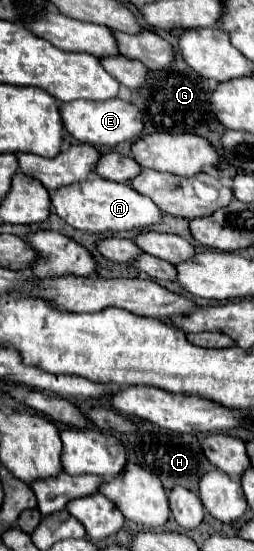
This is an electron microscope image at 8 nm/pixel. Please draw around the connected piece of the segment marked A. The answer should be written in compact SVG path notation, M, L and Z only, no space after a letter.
M99 175L91 177L91 181L81 181L79 185L67 185L67 189L59 189L51 193L51 203L55 213L71 227L95 235L107 235L107 231L123 233L139 227L151 227L165 219L165 213L155 203L151 203L149 197L139 195L127 183L109 181Z

